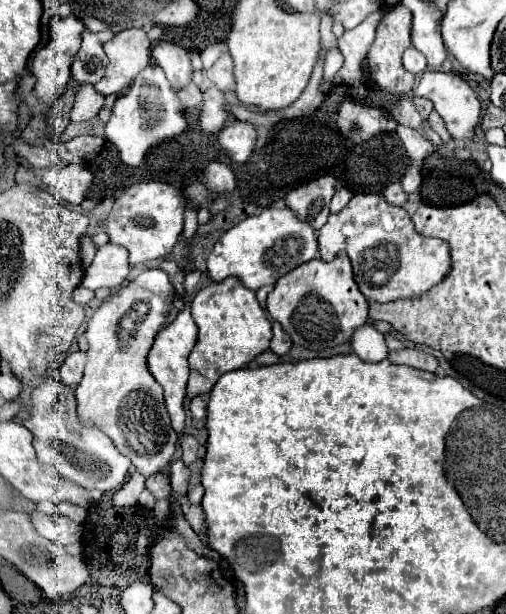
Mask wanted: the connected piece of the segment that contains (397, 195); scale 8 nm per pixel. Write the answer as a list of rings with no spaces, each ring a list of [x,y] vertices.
[[[399,182],[387,186],[387,188],[383,190],[383,196],[385,196],[387,202],[391,202],[393,206],[403,206],[403,204],[409,200],[409,194],[403,192],[403,188],[401,188]]]

